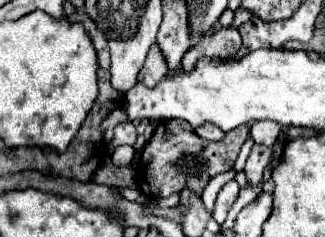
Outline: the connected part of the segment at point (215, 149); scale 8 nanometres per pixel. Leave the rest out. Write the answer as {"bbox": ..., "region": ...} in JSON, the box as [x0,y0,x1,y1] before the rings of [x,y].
{"bbox":[138,121,248,197],"region":[[[162,121],[154,129],[152,139],[142,149],[138,177],[140,177],[140,191],[144,191],[146,197],[170,197],[172,193],[180,193],[184,187],[190,187],[194,193],[202,193],[204,187],[212,177],[218,173],[234,169],[236,157],[240,153],[242,143],[248,137],[248,127],[236,127],[226,133],[222,141],[206,141],[194,133],[192,127],[188,127],[186,121]]]}

